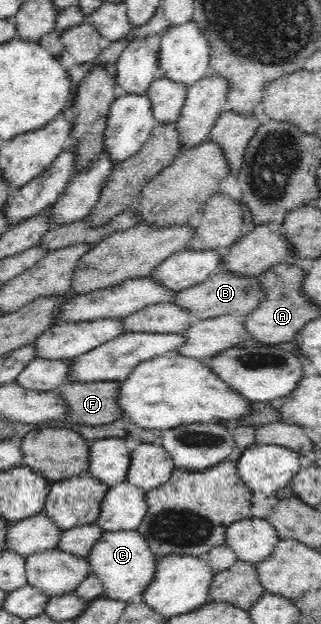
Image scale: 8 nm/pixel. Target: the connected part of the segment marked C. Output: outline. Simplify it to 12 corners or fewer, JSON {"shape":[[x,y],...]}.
{"shape":[[137,530],[103,531],[86,558],[104,595],[143,595],[157,557]]}

